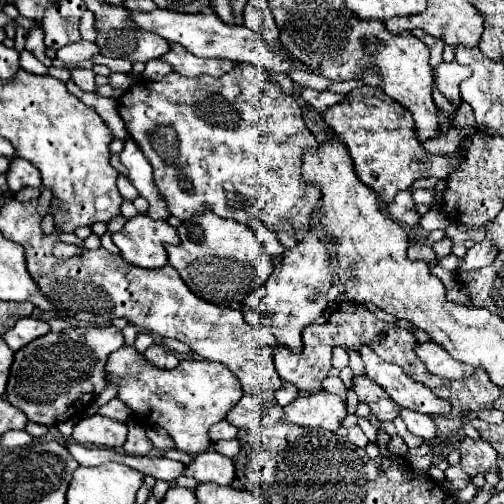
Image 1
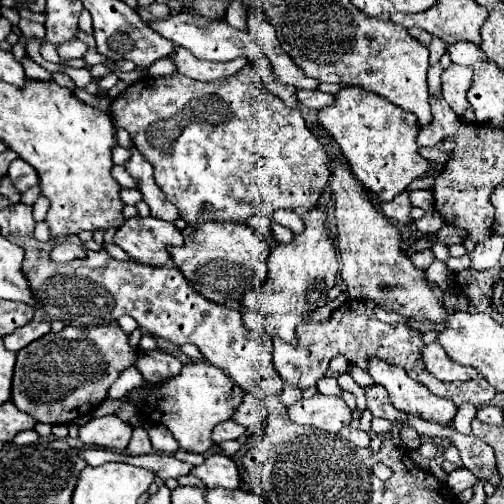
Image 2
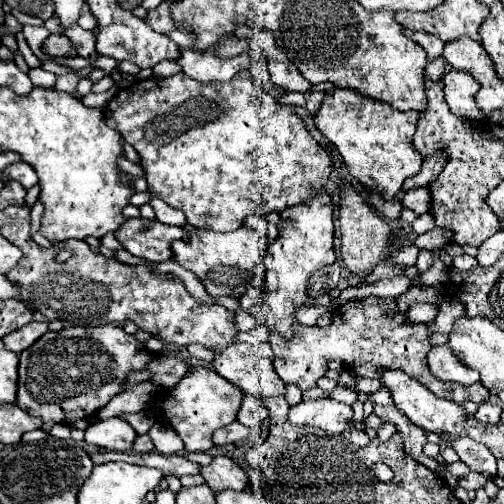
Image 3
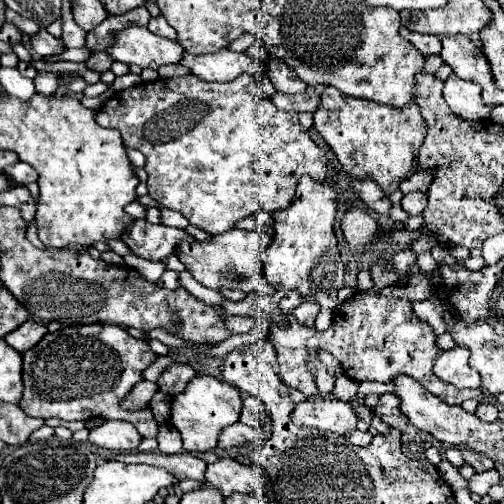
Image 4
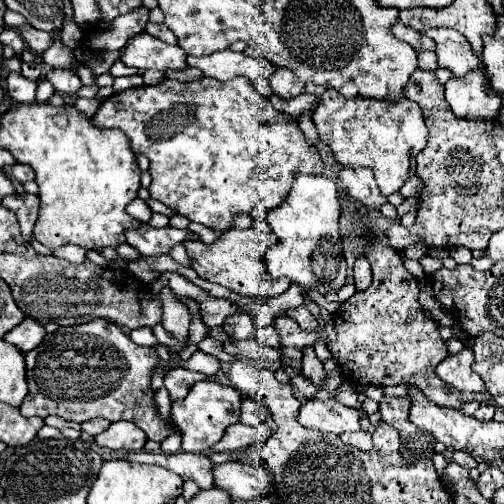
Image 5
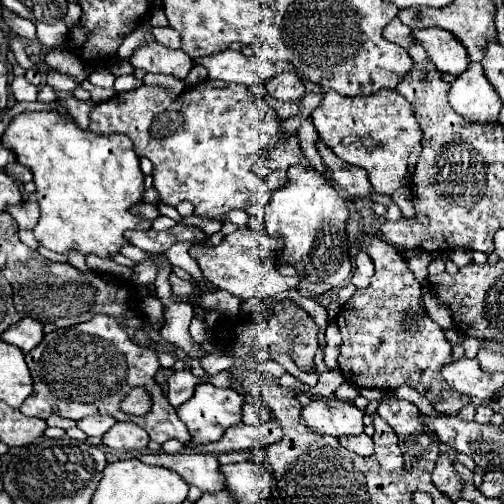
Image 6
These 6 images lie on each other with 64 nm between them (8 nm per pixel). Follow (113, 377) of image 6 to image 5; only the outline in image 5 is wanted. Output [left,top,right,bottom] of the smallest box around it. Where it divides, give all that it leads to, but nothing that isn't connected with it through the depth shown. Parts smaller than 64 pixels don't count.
[20,320,180,442]

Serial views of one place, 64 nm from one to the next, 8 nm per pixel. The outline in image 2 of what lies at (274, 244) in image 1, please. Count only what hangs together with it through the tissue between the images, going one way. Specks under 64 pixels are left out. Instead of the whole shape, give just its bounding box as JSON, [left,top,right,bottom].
[248,216,270,240]

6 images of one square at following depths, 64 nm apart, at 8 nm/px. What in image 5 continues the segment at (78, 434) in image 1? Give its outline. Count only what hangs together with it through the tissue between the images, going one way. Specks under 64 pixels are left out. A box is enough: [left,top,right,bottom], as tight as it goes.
[96,422,146,452]

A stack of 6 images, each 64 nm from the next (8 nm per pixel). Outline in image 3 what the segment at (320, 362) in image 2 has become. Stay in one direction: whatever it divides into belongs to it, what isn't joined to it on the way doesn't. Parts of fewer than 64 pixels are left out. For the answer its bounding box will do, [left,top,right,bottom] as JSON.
[270,298,490,404]

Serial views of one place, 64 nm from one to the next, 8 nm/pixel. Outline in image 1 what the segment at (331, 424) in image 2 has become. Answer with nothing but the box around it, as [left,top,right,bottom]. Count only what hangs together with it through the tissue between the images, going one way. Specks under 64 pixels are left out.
[284,392,348,430]

